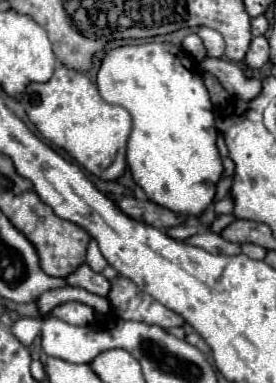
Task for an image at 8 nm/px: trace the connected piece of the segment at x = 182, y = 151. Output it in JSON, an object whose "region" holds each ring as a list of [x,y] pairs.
{"region":[[[144,43],[112,49],[98,69],[98,91],[110,105],[120,105],[132,115],[132,133],[128,139],[126,161],[132,179],[142,187],[146,197],[188,219],[200,217],[214,201],[216,183],[220,181],[224,167],[216,147],[218,131],[214,127],[214,107],[204,87],[202,74],[192,69],[194,61],[181,47],[168,43]]]}

